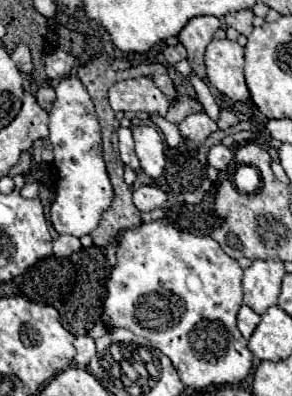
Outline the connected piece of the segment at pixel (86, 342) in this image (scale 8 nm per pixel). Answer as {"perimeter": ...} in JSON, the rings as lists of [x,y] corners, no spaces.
{"perimeter":[[[88,334],[80,335],[75,338],[73,345],[76,349],[76,363],[79,364],[79,368],[85,368],[87,362],[90,362],[97,353],[95,340]]]}

